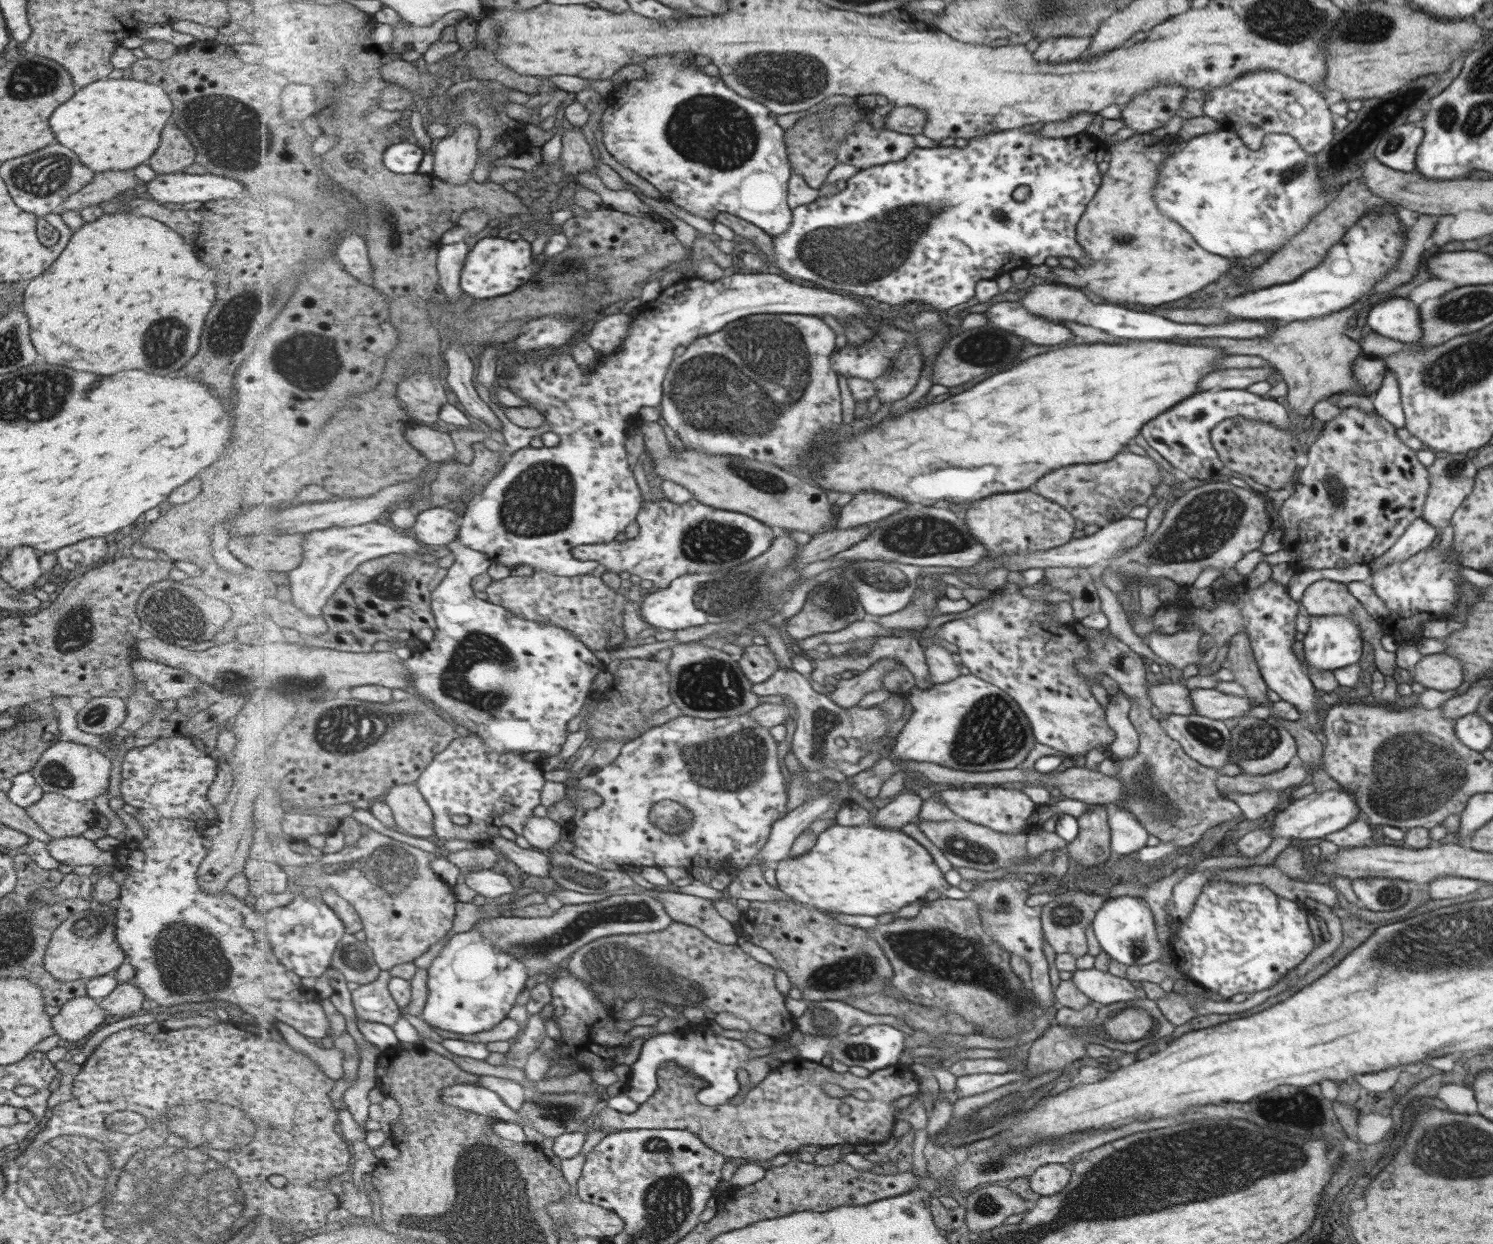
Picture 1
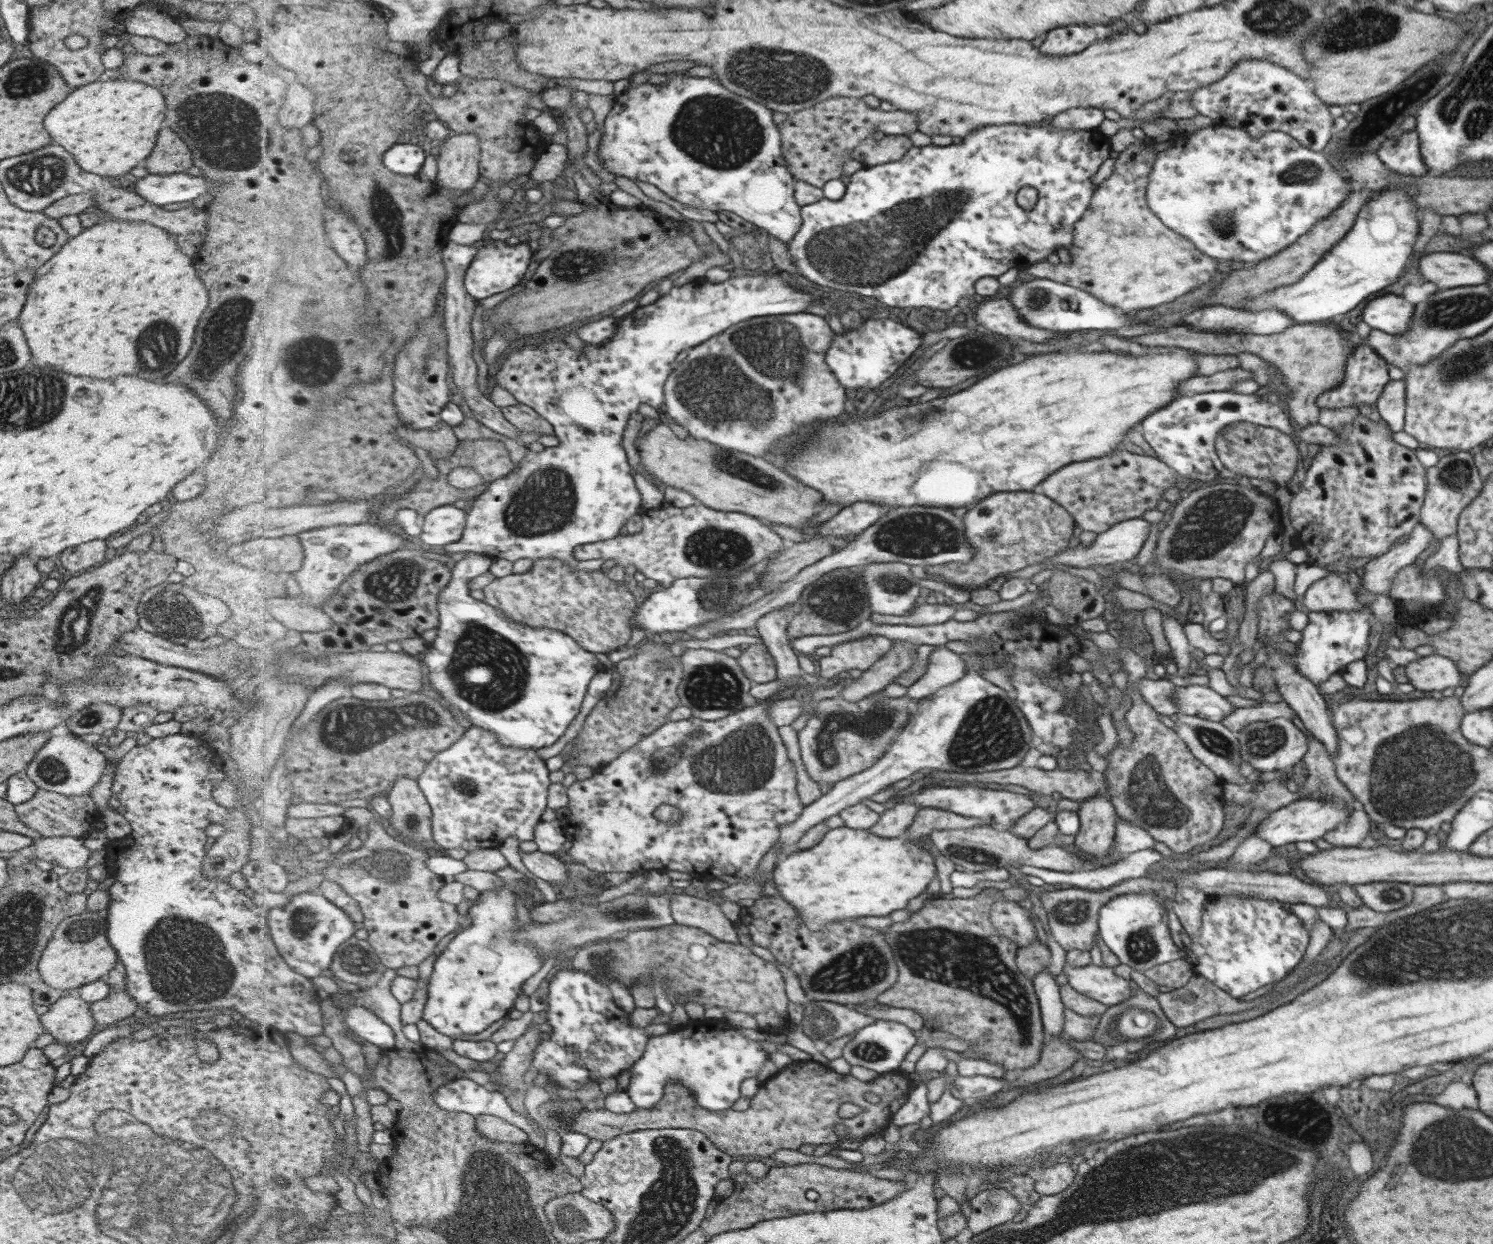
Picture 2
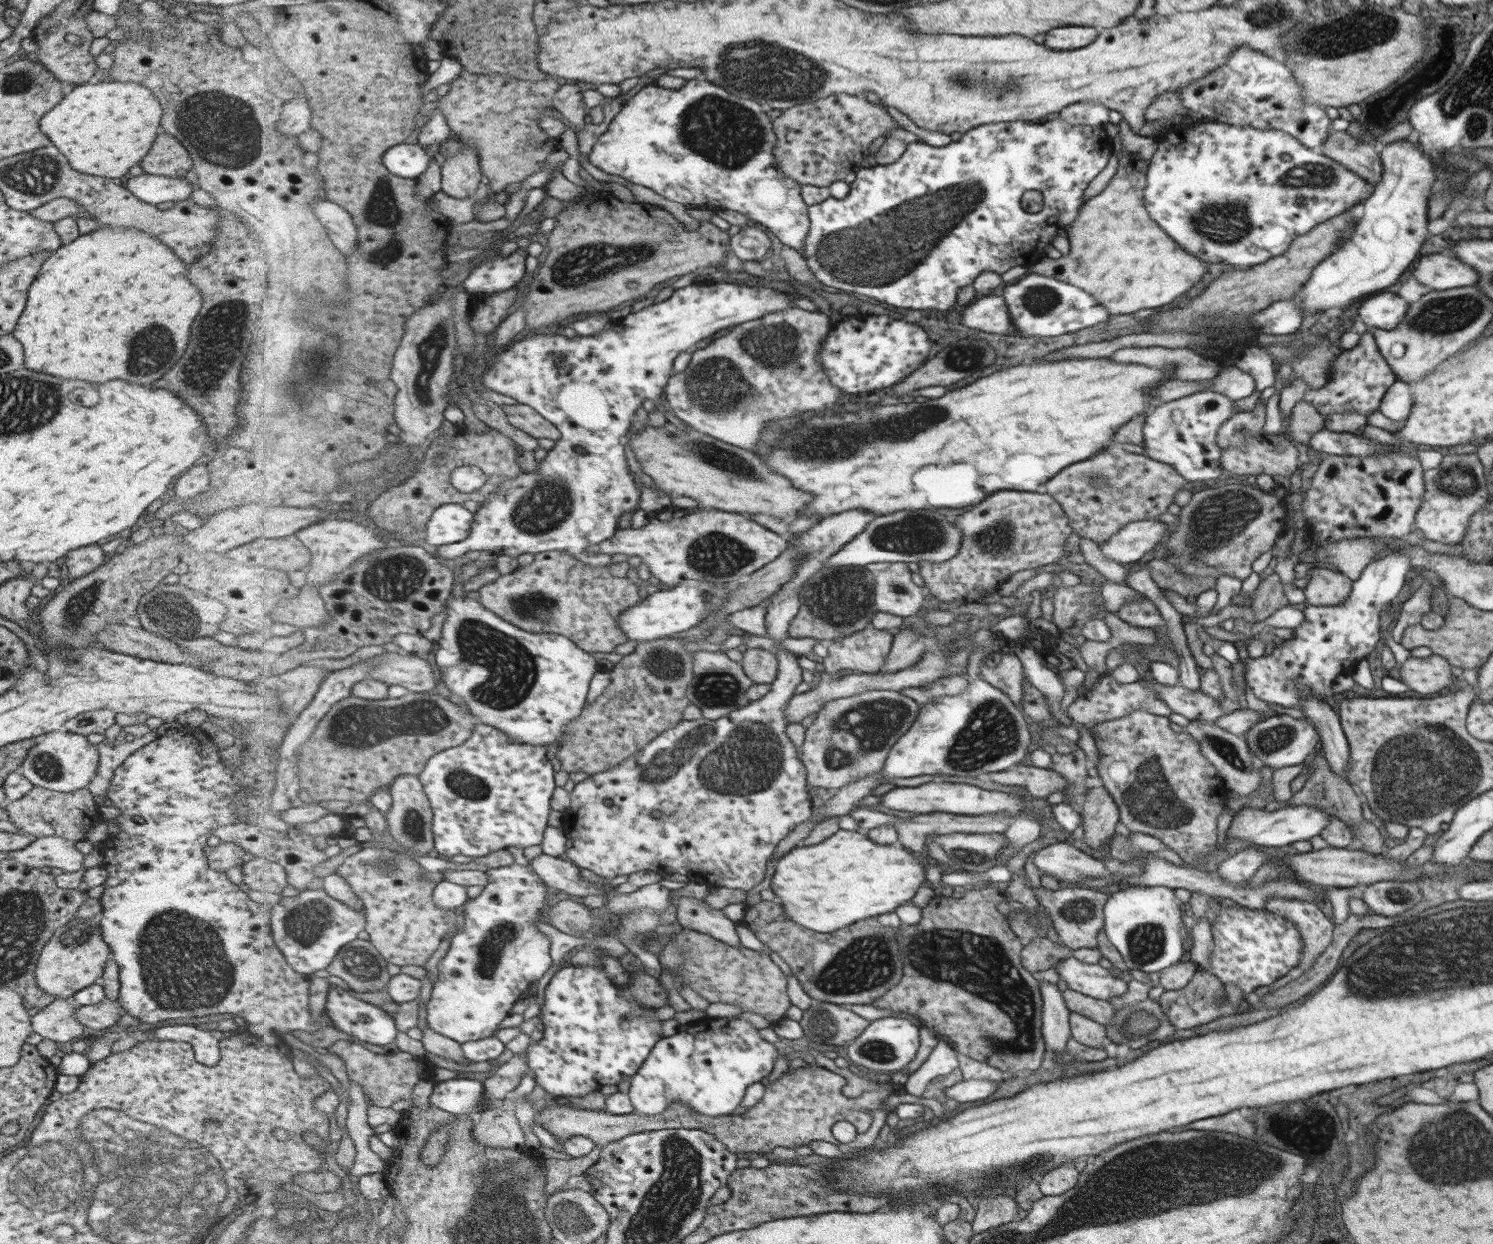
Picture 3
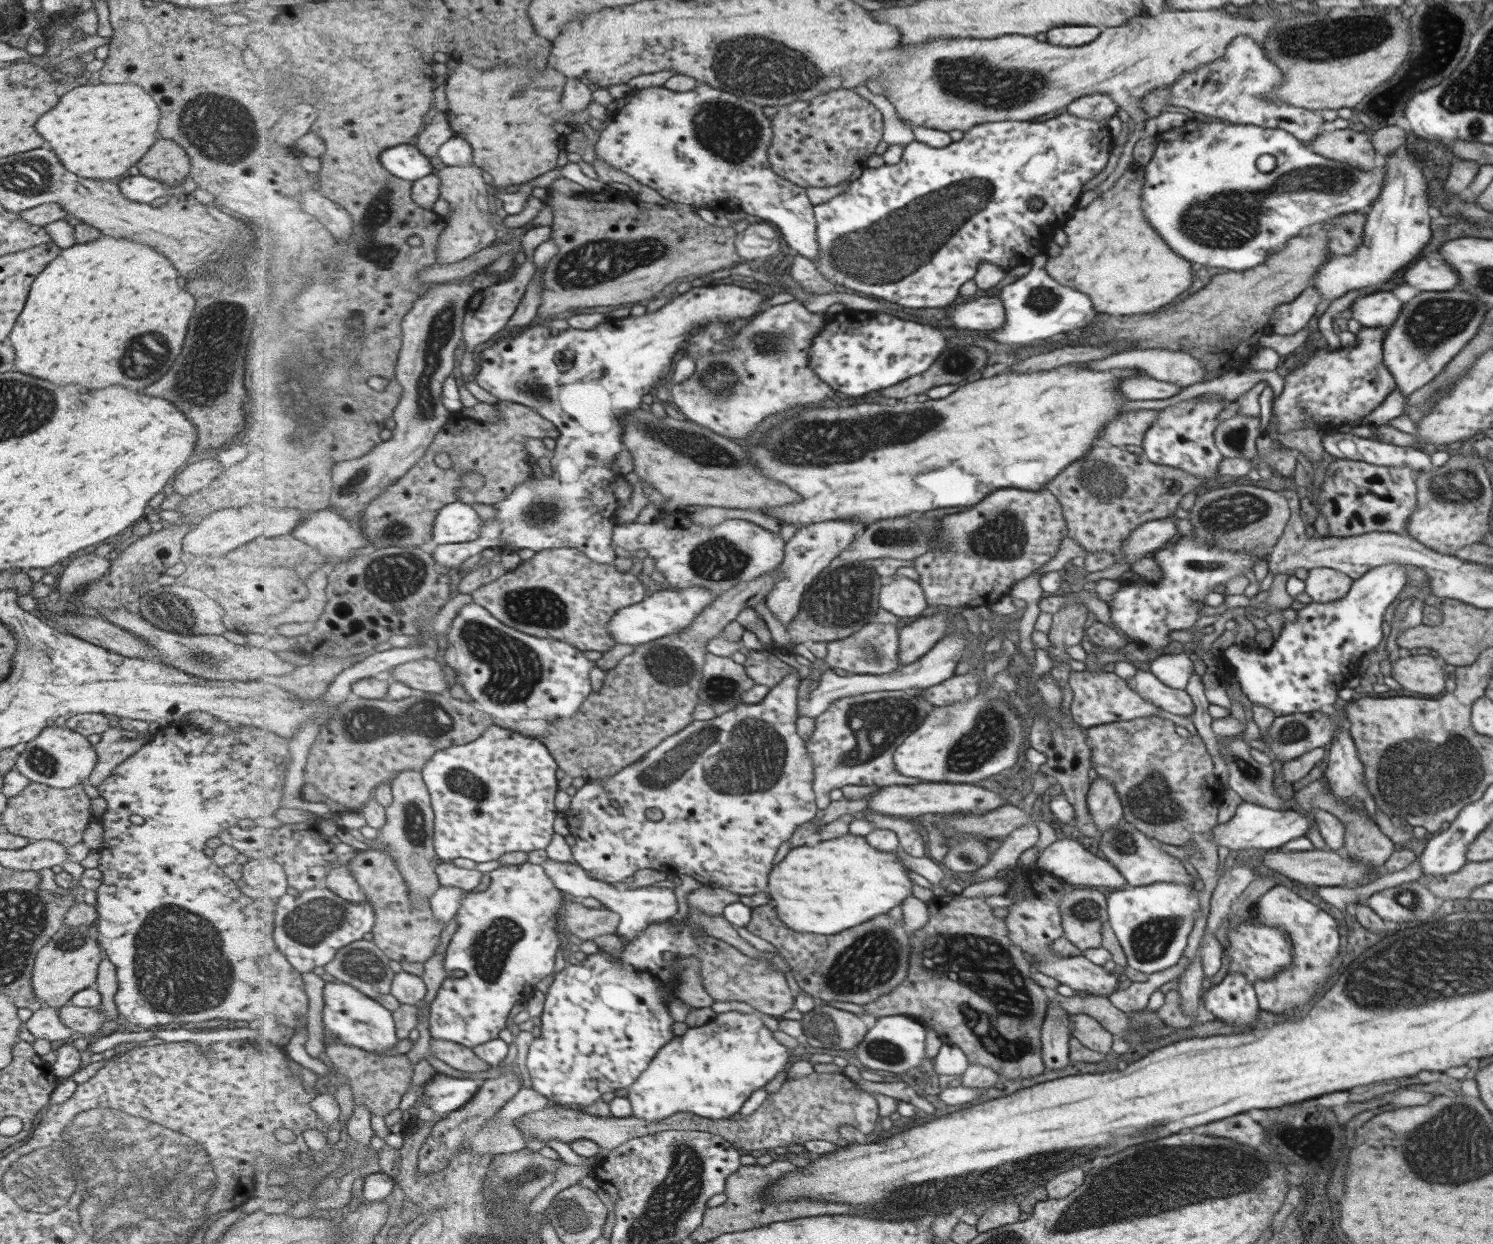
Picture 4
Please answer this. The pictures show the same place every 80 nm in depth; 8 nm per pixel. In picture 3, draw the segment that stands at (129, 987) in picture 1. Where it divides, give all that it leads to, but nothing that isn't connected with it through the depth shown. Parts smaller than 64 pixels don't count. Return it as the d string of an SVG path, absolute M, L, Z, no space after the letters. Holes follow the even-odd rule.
M117 998L116 1000L102 999L96 1004L78 1007L73 1016L84 1027L104 1032L105 1029L112 1027L125 1013Z

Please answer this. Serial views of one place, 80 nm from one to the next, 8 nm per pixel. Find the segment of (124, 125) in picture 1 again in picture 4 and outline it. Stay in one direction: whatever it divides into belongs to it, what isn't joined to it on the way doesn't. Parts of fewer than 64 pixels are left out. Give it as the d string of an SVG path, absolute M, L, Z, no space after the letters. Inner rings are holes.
M71 84L58 106L40 116L36 130L60 156L64 168L82 178L109 180L125 174L157 142L160 115L158 104L140 86Z

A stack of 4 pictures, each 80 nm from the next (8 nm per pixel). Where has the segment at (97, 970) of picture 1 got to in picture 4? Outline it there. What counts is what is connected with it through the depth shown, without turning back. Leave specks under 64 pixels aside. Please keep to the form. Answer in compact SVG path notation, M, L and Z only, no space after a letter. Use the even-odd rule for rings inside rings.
M62 926L37 952L31 976L35 997L45 1002L46 1007L60 1008L69 1004L76 992L94 986L103 959L103 950L97 938L90 934L90 926Z

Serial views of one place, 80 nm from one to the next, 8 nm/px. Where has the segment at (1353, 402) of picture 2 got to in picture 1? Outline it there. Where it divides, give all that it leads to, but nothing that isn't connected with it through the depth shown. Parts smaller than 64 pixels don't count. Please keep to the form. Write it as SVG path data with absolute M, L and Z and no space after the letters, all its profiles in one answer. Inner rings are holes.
M1363 352L1360 358L1353 362L1355 381L1363 388L1363 391L1358 391L1357 394L1372 397L1380 388L1386 373L1387 366L1382 359Z

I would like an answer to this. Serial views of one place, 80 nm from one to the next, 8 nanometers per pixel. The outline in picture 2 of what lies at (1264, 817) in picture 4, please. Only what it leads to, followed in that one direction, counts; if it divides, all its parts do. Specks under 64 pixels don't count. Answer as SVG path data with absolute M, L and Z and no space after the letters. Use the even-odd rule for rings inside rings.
M1339 798L1335 800L1298 799L1270 812L1267 818L1259 822L1255 834L1273 847L1284 846L1289 842L1313 842L1316 838L1323 838L1349 816L1347 806Z

